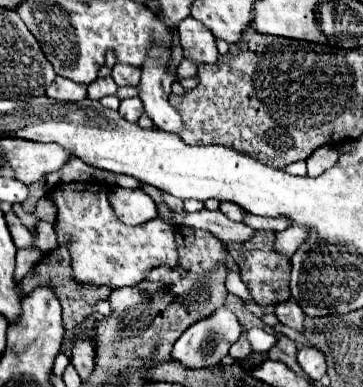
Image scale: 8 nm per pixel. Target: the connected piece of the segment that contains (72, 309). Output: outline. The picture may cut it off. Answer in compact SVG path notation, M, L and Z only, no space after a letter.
M64 244L64 246L58 246L58 248L52 250L52 252L48 252L48 254L40 260L40 264L38 264L24 280L28 280L28 292L32 292L32 288L36 288L36 286L40 286L40 284L50 284L50 286L56 290L56 296L58 296L58 300L60 300L60 304L62 304L62 308L64 308L64 328L66 328L68 332L72 332L72 334L76 334L78 330L82 330L84 334L92 334L92 328L82 328L82 322L84 322L84 318L86 318L88 314L96 312L96 310L94 310L94 304L96 304L98 300L106 300L106 298L110 296L110 292L112 292L110 286L92 286L92 284L76 282L74 272L72 272L70 252L68 252L66 244Z

